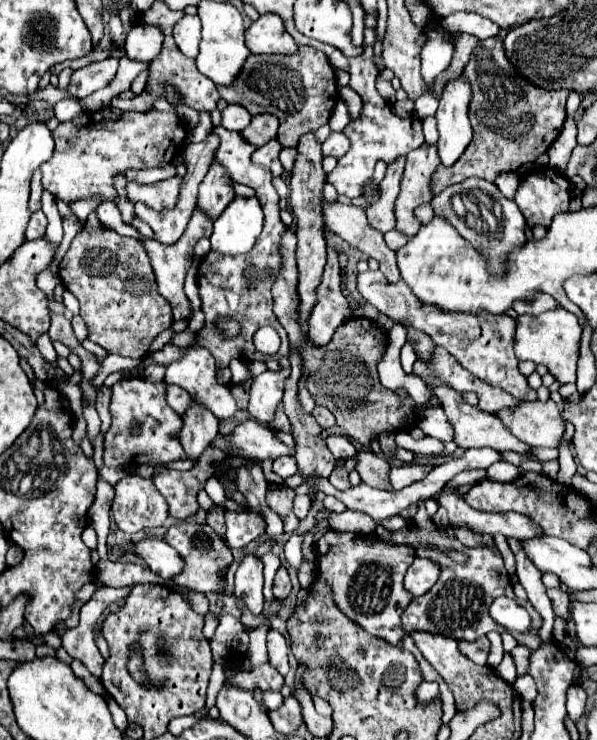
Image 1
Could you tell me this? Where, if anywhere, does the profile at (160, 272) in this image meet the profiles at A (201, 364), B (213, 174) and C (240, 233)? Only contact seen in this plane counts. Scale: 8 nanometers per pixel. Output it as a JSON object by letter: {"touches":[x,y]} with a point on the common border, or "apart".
{"A":"apart","B":{"touches":[204,214]},"C":{"touches":[212,228]}}

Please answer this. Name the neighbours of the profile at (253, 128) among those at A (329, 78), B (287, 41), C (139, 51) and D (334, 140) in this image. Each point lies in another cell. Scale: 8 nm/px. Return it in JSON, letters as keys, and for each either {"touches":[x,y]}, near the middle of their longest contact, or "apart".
{"A":{"touches":[274,116]},"B":"apart","C":"apart","D":"apart"}

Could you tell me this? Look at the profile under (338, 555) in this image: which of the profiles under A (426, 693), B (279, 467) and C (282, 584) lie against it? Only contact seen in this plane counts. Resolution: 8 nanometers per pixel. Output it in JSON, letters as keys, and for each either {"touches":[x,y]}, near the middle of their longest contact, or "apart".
{"A":{"touches":[436,682]},"B":"apart","C":"apart"}

